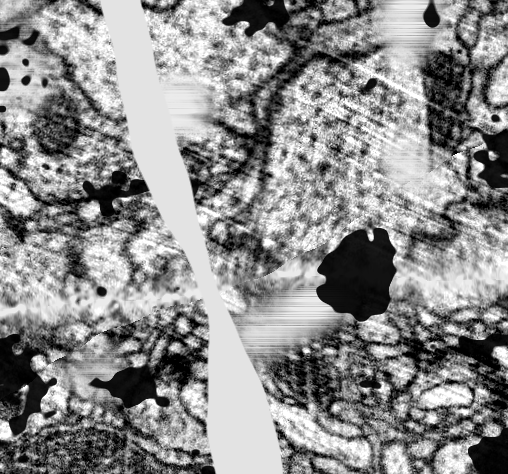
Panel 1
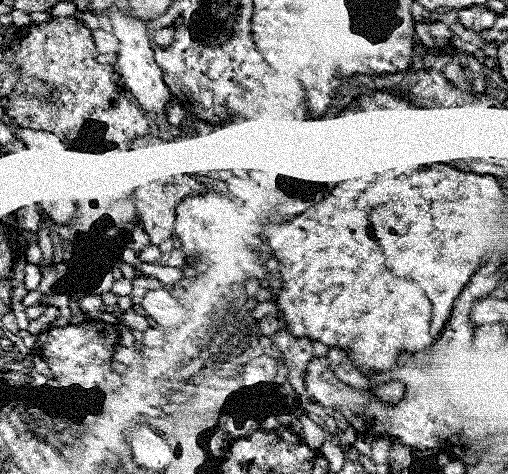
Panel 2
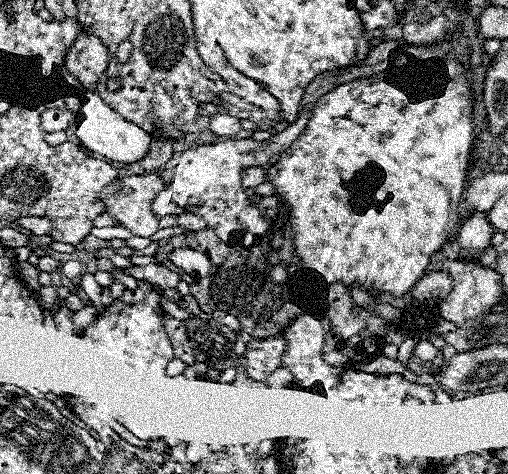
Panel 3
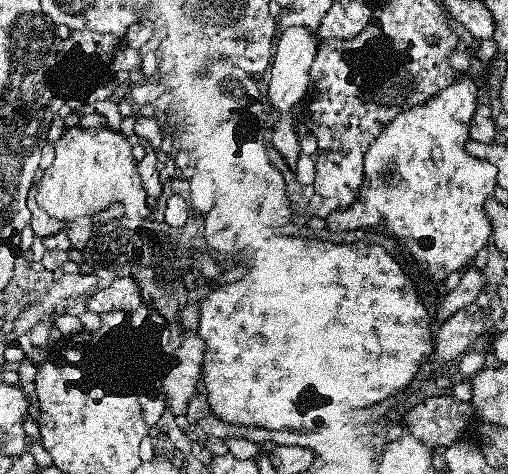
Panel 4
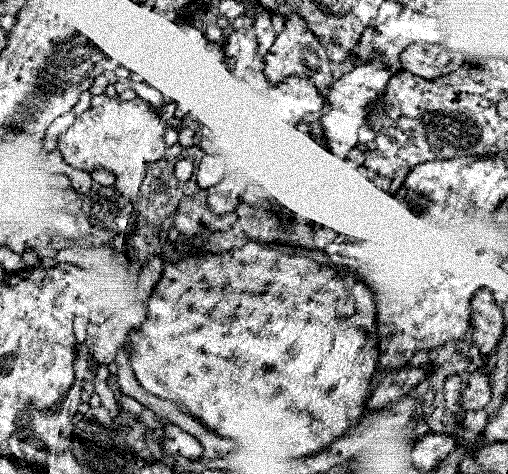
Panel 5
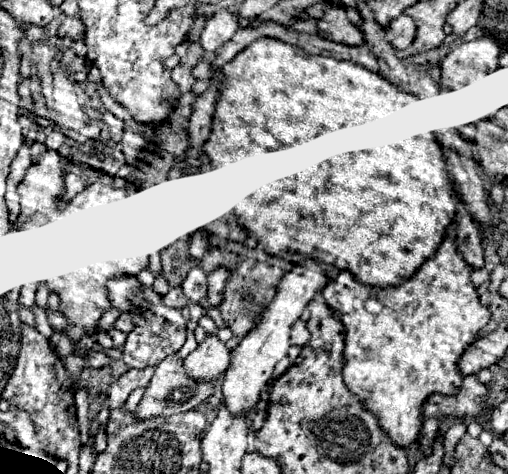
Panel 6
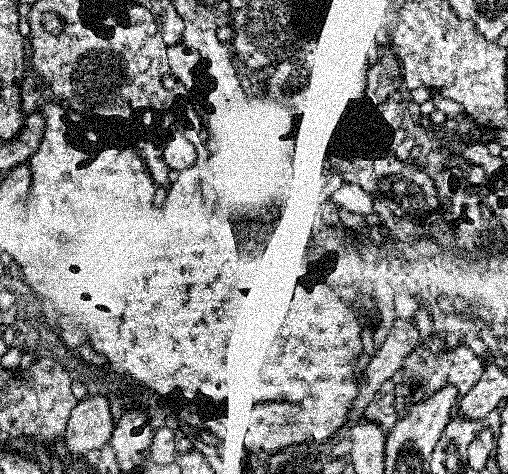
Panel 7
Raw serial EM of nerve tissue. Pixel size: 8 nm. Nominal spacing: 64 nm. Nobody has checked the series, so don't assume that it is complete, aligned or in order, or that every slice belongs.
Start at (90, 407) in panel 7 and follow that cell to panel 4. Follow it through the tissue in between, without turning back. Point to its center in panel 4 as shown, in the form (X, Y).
(407, 464)

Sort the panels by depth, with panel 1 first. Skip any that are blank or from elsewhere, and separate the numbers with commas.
1, 2, 3, 4, 5, 6, 7

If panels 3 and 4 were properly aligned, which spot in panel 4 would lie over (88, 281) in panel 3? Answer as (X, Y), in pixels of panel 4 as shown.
(137, 113)

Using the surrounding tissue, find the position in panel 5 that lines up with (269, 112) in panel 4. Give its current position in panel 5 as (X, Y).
(336, 98)

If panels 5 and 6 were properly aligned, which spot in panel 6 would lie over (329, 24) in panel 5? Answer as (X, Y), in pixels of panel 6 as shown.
(176, 428)

